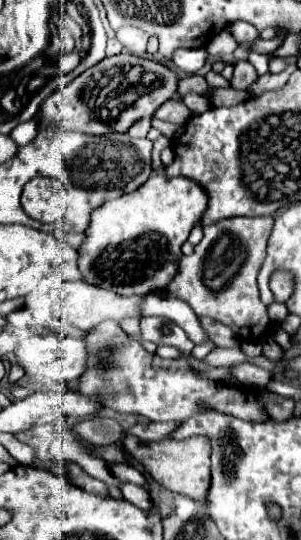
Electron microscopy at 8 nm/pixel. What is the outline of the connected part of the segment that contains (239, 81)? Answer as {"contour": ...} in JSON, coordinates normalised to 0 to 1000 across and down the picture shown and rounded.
{"contour":[[[784,113],[777,117],[777,143],[764,150],[764,157],[777,165],[824,165],[844,150],[850,150],[850,131],[824,113]]]}

